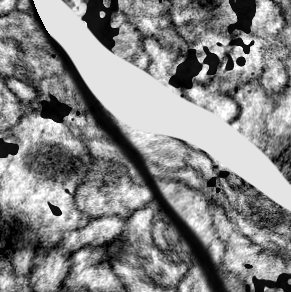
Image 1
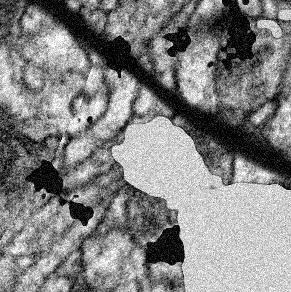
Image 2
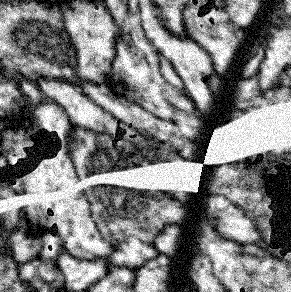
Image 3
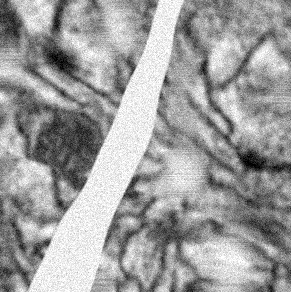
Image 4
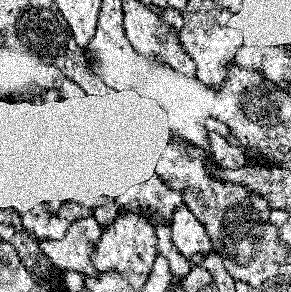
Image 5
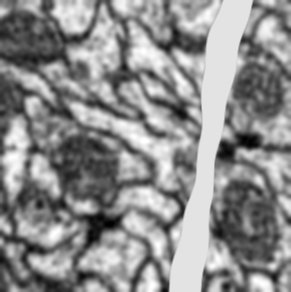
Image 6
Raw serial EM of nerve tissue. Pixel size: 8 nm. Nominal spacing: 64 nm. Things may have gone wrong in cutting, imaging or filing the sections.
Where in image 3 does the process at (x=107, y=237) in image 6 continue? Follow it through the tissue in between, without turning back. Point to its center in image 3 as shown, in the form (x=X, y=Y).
(x=154, y=288)

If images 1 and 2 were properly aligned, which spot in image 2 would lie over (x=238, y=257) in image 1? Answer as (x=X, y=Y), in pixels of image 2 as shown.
(x=23, y=255)

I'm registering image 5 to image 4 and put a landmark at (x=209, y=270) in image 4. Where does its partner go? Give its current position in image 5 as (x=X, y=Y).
(x=192, y=261)

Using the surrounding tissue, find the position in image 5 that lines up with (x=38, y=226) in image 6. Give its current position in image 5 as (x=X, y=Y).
(x=45, y=212)

